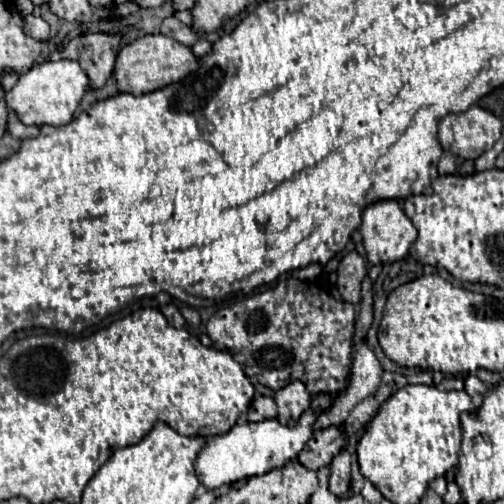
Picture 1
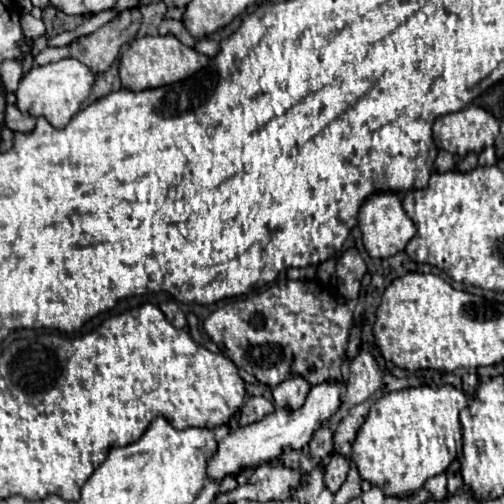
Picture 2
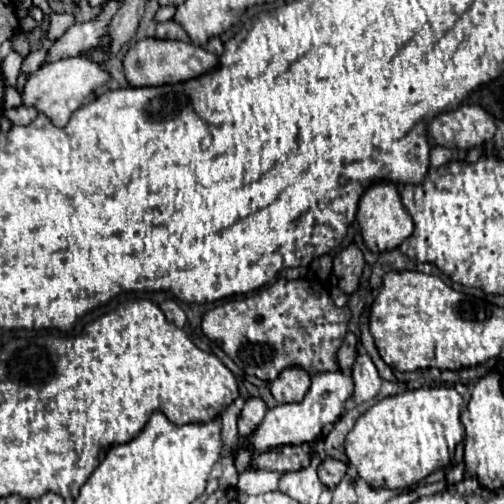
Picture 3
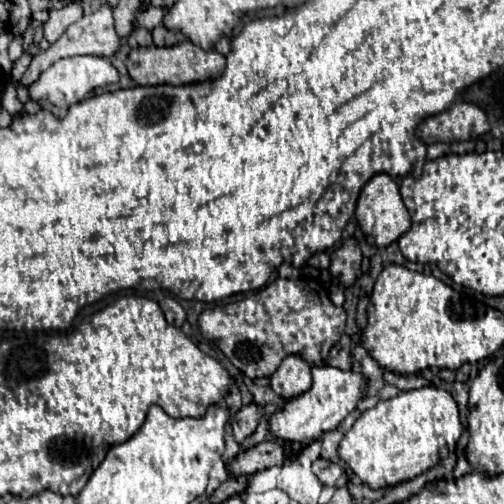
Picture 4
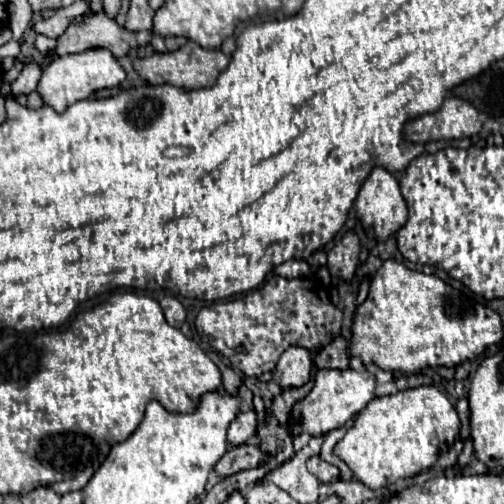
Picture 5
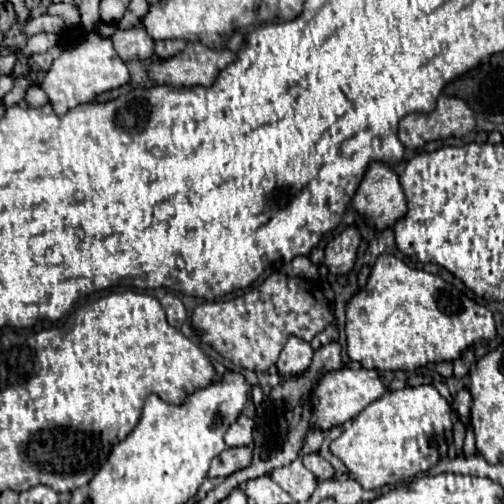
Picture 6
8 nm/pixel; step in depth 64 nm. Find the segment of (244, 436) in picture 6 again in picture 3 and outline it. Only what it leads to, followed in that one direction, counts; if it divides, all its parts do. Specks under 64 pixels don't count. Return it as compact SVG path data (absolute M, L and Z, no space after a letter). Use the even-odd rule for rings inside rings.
M248 398L240 416L238 416L238 436L240 438L250 436L260 426L266 410L268 408L260 398Z

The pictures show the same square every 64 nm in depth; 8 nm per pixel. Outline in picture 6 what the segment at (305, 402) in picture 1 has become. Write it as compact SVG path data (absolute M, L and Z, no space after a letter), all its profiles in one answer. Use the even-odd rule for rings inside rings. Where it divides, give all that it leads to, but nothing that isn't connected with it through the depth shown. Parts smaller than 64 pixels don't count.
M288 336L288 342L282 348L280 358L276 362L280 376L286 378L286 376L294 376L294 374L304 372L312 360L312 352L314 350L308 342L300 340L298 336Z

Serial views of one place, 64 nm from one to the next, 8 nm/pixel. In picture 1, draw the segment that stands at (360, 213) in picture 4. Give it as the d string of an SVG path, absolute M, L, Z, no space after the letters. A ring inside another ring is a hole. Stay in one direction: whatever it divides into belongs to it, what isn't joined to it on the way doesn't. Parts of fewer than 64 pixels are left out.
M378 200L378 202L370 204L368 208L364 208L360 232L364 238L366 256L372 264L390 264L394 260L404 258L418 234L414 224L410 222L410 218L404 214L404 210L400 208L400 204L396 200Z

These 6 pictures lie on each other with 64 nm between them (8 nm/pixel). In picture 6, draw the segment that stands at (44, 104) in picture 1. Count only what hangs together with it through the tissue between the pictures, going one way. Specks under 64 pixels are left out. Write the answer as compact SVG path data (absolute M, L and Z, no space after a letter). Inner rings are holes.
M90 32L82 44L64 50L54 60L52 68L44 74L40 88L48 94L50 104L54 106L54 112L58 116L64 116L70 110L70 106L76 108L80 104L86 104L102 92L108 92L108 90L128 84L128 80L130 80L128 68L122 62L122 58L118 56L118 52L114 50L112 38L102 36L98 32Z

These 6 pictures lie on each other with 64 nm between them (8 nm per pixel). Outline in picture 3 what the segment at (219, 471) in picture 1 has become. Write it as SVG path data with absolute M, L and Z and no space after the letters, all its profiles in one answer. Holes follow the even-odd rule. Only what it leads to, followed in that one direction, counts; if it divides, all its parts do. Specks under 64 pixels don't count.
M342 370L320 372L312 378L312 386L302 402L278 404L272 410L268 410L258 430L254 430L254 434L244 438L244 442L254 446L254 454L266 452L282 444L310 444L312 440L316 440L316 436L324 432L328 424L334 424L346 412L346 404L352 398L352 392L354 384L350 374L344 374Z

